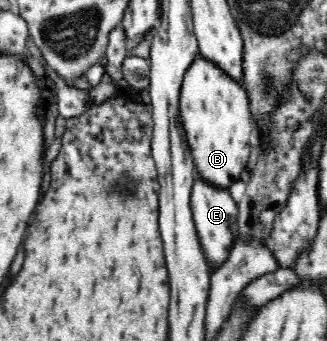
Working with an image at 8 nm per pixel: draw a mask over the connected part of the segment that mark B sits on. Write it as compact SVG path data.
M199 54L181 82L179 111L196 174L217 188L229 188L244 180L259 137L243 85Z

